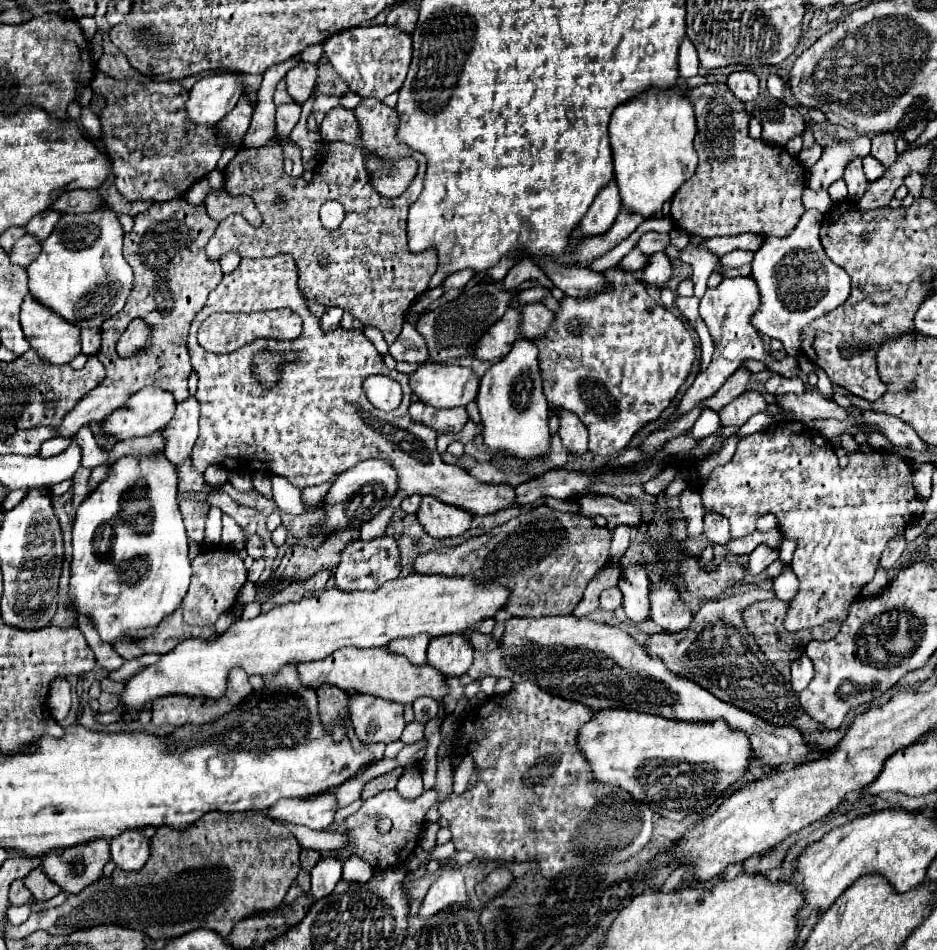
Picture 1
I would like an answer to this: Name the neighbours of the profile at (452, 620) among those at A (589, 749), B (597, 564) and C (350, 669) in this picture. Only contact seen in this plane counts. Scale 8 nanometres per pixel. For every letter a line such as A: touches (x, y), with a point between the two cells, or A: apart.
A: apart
B: touches (472, 578)
C: touches (340, 649)

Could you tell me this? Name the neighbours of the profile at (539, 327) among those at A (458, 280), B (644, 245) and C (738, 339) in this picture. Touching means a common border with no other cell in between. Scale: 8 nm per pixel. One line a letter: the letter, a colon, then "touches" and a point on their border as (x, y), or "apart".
A: apart
B: apart
C: apart

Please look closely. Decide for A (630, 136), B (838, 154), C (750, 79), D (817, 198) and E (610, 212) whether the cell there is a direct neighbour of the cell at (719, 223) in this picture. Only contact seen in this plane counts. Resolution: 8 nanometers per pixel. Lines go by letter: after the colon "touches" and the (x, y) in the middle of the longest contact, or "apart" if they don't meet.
A: touches (692, 141)
B: touches (804, 178)
C: touches (735, 95)
D: touches (801, 198)
E: apart

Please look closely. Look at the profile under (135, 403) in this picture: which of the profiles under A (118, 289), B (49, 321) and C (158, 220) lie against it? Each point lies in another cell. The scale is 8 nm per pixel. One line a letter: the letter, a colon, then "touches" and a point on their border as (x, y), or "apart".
A: apart
B: apart
C: touches (138, 391)

